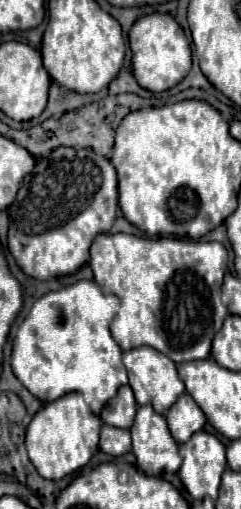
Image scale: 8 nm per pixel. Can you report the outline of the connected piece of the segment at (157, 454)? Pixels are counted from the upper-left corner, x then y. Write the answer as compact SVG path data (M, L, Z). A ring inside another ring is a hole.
M149 404L139 406L129 432L133 438L133 454L137 456L137 466L145 474L163 476L165 472L179 470L181 456L177 442L167 428L165 416L153 412Z

